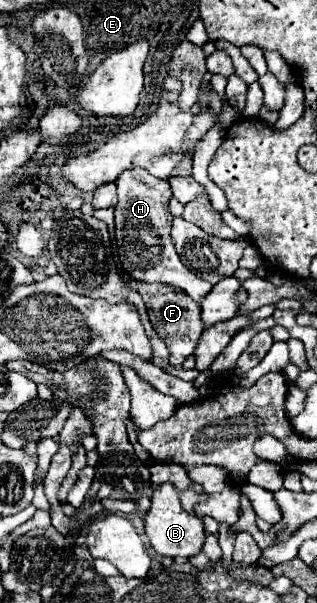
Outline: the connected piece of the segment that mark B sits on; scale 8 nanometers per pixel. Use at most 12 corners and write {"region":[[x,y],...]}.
{"region":[[163,483],[145,513],[145,533],[159,555],[193,557],[203,521]]}

